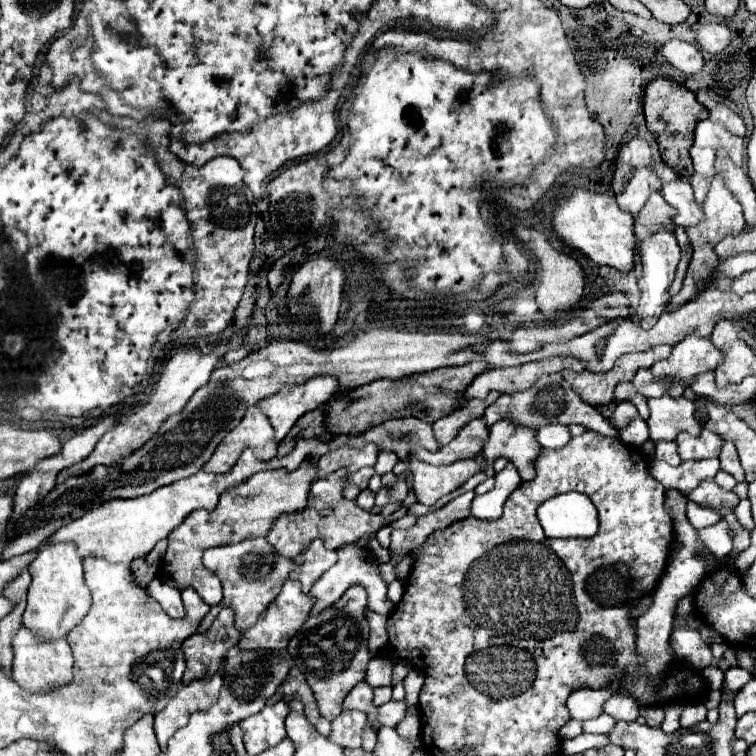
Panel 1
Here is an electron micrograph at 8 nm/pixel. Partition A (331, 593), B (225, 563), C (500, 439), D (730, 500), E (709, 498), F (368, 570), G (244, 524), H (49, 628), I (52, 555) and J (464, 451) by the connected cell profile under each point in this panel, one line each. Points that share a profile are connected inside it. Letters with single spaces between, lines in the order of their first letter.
A F
B
C
D E
G
H I
J

